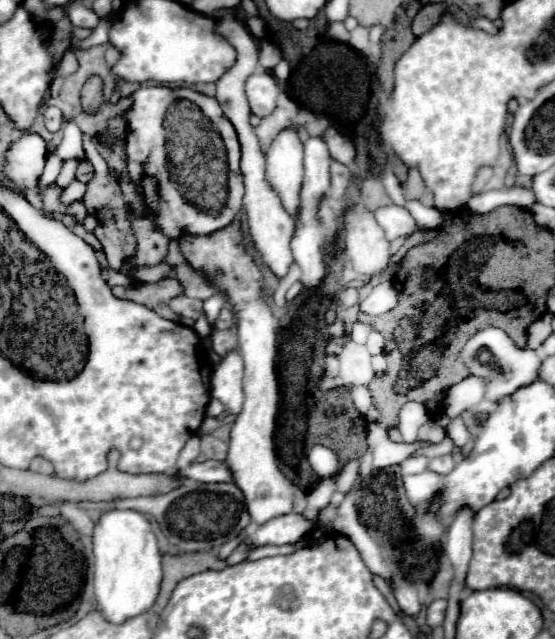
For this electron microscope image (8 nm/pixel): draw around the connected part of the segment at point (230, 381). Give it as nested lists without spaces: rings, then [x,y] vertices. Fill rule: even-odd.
[[[230,351],[222,363],[214,369],[210,387],[212,397],[224,405],[224,411],[230,415],[238,415],[242,409],[244,393],[242,393],[242,375],[244,365],[238,351]]]

